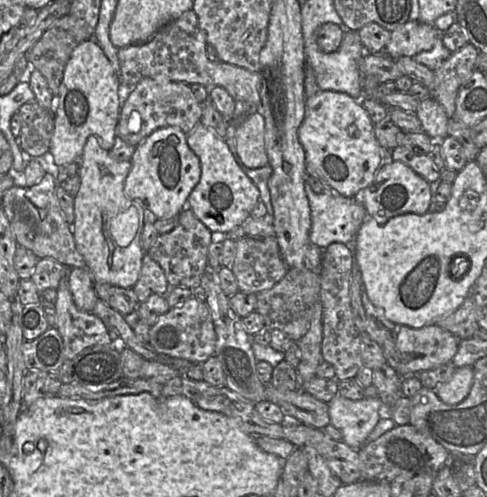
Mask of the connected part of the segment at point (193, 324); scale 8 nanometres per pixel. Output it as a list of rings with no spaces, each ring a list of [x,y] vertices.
[[[192,296],[183,304],[169,309],[150,326],[148,343],[161,354],[185,359],[193,364],[202,364],[214,355],[216,340],[208,305]]]

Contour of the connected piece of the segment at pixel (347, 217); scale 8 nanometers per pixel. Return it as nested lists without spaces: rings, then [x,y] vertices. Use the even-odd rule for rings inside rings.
[[[308,175],[304,184],[311,215],[310,243],[323,250],[334,242],[343,243],[353,248],[357,232],[368,217],[363,203],[360,198],[344,197],[334,193],[335,190],[315,193],[308,182],[310,176]]]

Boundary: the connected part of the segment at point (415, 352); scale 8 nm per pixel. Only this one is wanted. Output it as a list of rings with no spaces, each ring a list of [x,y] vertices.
[[[428,324],[421,328],[401,326],[395,337],[400,356],[399,375],[417,375],[452,361],[459,347],[459,338],[448,330]]]

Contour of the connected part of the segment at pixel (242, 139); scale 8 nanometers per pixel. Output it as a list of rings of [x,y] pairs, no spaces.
[[[251,111],[234,127],[236,150],[248,168],[261,168],[269,163],[265,148],[265,120],[259,111]]]

